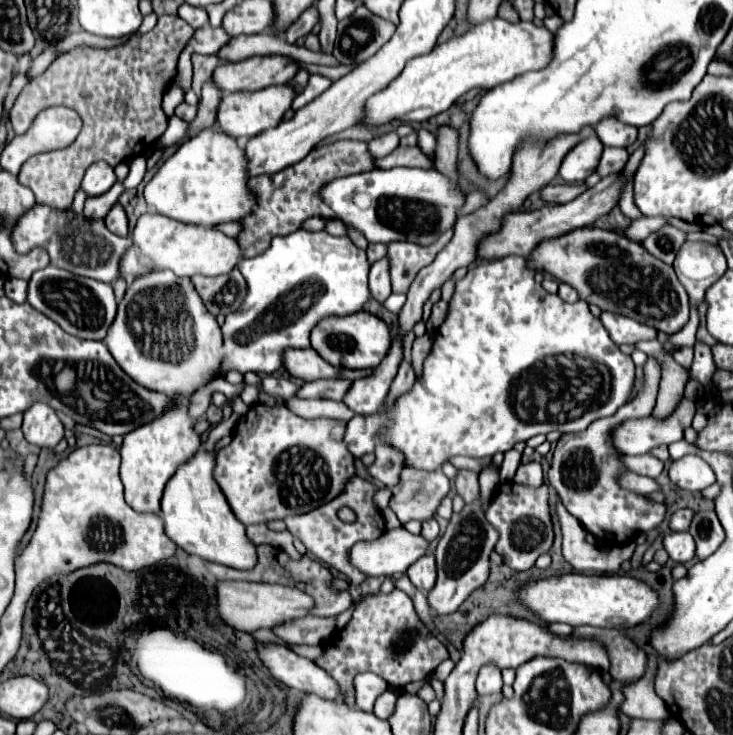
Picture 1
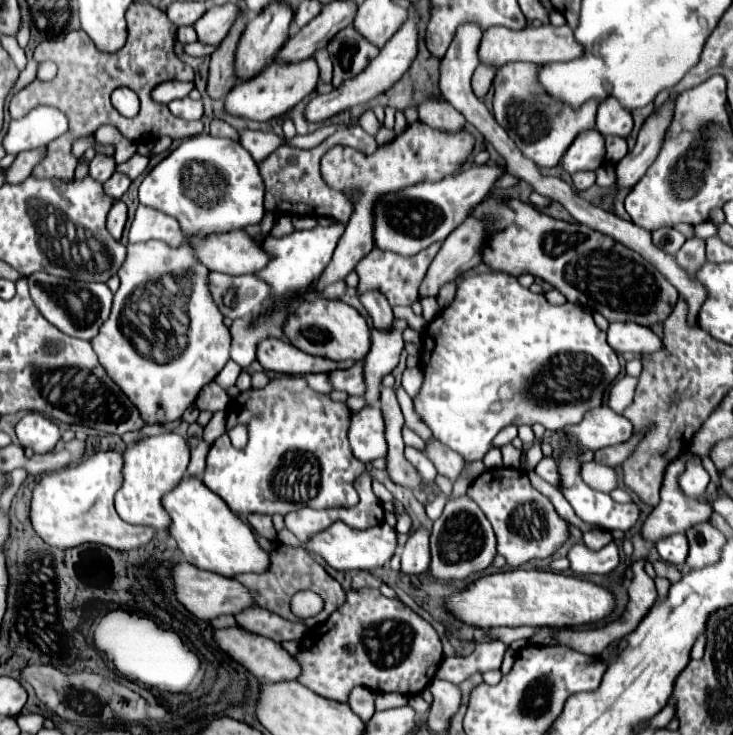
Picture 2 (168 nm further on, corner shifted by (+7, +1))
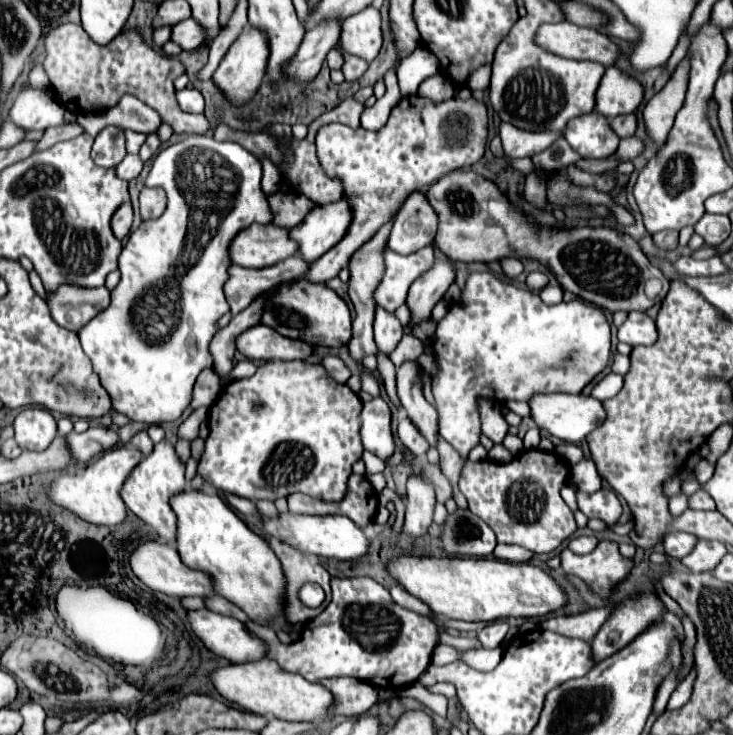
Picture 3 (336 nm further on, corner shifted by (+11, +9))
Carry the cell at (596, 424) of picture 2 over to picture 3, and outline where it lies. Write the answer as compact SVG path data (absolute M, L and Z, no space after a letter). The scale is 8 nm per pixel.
M535 393L529 399L529 409L531 409L531 419L535 421L537 427L549 431L553 437L569 443L583 441L587 433L591 433L601 421L605 421L605 409L601 401L587 397L583 393L579 395L567 395L567 393Z

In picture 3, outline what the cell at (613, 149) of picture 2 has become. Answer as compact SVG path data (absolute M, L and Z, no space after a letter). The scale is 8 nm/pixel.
M633 113L625 117L615 117L611 119L611 127L617 131L619 137L631 137L637 131L637 117Z

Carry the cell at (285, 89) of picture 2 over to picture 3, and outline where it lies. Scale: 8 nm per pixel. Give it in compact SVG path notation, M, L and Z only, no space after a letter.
M329 19L313 25L307 29L303 43L293 57L293 61L287 65L287 75L291 81L311 81L325 61L325 55L335 49L341 35L341 21Z

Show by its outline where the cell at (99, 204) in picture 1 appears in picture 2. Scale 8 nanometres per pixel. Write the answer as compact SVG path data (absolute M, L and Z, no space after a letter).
M113 173L111 179L103 183L103 191L105 191L105 195L111 197L111 199L121 199L121 195L127 191L129 183L131 183L131 181L129 181L125 175Z

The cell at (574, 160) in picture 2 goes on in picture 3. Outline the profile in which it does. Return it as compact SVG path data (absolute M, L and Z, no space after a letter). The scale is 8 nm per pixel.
M597 111L575 117L565 129L567 143L585 159L603 159L617 151L619 137L611 129L609 119Z

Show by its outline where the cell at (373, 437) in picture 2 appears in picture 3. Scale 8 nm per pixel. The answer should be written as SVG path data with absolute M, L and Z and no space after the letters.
M379 397L367 401L361 411L361 421L363 447L375 453L379 459L389 461L389 457L395 453L389 405Z

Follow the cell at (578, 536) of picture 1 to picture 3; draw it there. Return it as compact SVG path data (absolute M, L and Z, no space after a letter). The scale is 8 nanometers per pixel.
M599 541L587 555L575 555L569 549L561 551L561 569L565 575L575 575L599 597L609 599L613 589L629 577L633 559L619 553L617 543Z

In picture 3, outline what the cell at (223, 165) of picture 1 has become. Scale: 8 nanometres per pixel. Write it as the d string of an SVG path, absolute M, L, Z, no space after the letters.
M189 135L185 141L181 143L175 143L167 149L163 149L157 157L155 157L155 163L153 163L153 169L145 181L147 187L163 187L167 191L167 209L161 217L153 219L153 221L143 221L141 225L132 231L129 235L129 241L127 245L123 247L121 255L119 255L119 271L121 271L121 281L119 285L111 291L111 305L101 311L99 315L95 315L81 331L79 331L79 339L81 339L81 345L83 345L83 351L89 355L91 363L93 363L93 369L95 373L101 377L101 385L105 387L105 391L109 393L111 397L111 403L113 403L113 409L121 415L127 415L131 421L139 421L139 423L147 423L147 425L159 425L159 423L167 423L167 421L175 421L181 417L181 413L189 407L191 403L191 391L193 391L193 385L195 385L195 379L197 375L205 369L205 367L211 367L211 357L209 357L209 341L215 337L217 329L215 329L215 323L229 311L229 305L225 301L225 295L223 295L223 285L225 281L229 279L229 267L231 267L231 259L229 259L229 245L233 241L233 237L241 231L241 229L247 229L249 225L253 223L271 223L273 221L273 213L269 209L269 203L267 203L267 195L263 193L261 189L261 163L255 155L251 155L249 151L245 151L241 145L237 143L219 143L215 141L213 137L207 137L207 135Z

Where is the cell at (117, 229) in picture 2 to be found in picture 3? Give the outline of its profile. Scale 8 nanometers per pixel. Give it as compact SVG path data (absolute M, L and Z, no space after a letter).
M125 203L125 205L121 205L121 209L117 209L117 213L113 215L113 221L111 221L115 237L123 239L125 235L129 235L131 223L133 223L133 209L131 209L131 203Z

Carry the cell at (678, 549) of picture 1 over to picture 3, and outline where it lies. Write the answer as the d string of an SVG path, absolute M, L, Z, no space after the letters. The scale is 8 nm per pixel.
M671 533L663 539L663 547L665 547L665 553L669 557L675 557L675 559L683 559L685 555L689 555L695 545L697 545L697 537L691 535L691 533Z

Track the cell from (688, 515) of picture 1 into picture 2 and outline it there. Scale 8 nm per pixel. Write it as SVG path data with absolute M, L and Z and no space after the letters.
M679 459L669 463L665 471L665 481L661 487L661 503L653 509L643 525L643 535L649 541L659 541L661 537L669 537L673 533L685 533L689 525L701 523L709 519L711 505L699 503L695 499L685 497L685 493L677 485L677 473L683 471Z

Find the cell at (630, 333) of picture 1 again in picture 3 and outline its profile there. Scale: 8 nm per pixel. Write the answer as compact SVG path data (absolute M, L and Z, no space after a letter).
M633 311L633 313L629 313L627 321L619 327L617 339L623 343L629 343L631 347L653 345L657 341L655 321L643 311Z

